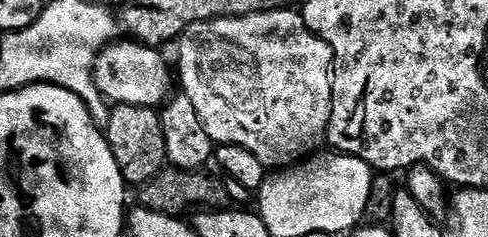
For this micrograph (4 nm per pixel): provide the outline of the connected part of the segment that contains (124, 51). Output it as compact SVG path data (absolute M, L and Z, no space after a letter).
M119 40L103 47L95 62L95 83L108 103L121 106L149 106L159 108L172 97L173 70L167 67L160 51L134 40Z

